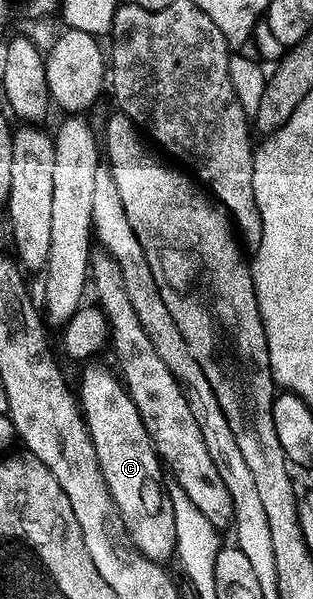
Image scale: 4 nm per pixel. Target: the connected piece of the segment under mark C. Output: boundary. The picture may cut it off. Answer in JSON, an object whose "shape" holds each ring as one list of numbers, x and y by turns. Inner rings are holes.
{"shape":[[86,367,82,371,82,388,77,388,77,396,80,398,80,408,87,427,90,429,92,445,96,449,98,464,102,470,104,481,110,490,110,496,114,498,114,504,122,515,124,529,130,534,130,540,134,547,146,559,166,561,175,554,174,520,175,512,166,508,166,499,162,496,162,471,163,464,154,449,144,421,133,403,133,399,124,386,123,380,117,374,114,375,106,367]]}

